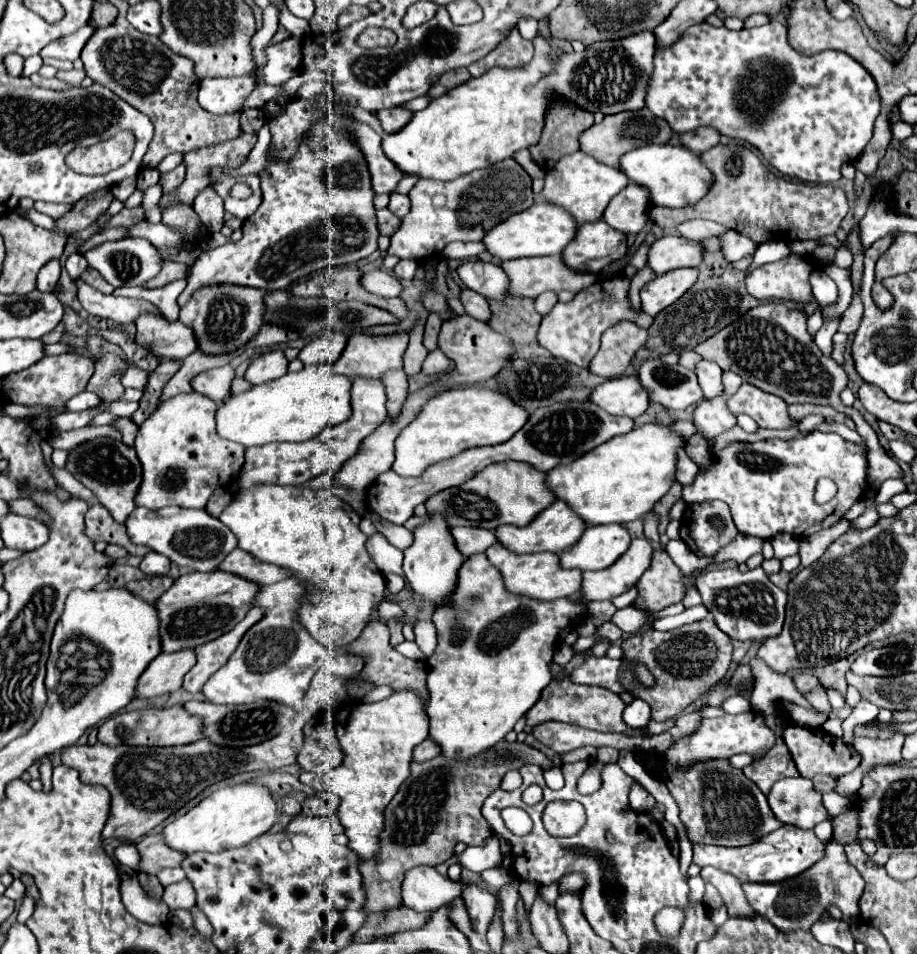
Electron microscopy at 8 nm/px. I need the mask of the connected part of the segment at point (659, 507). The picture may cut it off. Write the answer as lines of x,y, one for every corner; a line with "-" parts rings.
674,481
674,485
672,485
672,489
654,505
654,511
662,517
662,523
660,523
660,531
664,531
664,523
666,523
666,515
668,515
668,511
670,511
670,507
678,501
682,497
682,485
680,485
680,481

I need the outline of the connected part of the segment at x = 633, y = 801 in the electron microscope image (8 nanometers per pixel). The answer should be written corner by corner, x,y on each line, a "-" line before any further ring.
635,781
629,795
630,806
636,811
648,812
655,805
655,798
641,785

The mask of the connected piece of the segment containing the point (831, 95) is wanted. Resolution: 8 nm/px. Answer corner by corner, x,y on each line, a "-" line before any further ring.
770,21
768,27
764,25
764,27
740,29
740,31
726,29
724,26
712,27
708,23
700,23
700,25
692,25
670,47
656,51
652,81
648,81
646,107
656,117
668,121
668,125
674,133
686,133
686,131
692,131
692,129
698,129
698,127
712,127
712,129
720,131
720,135
724,135
724,137
740,139
740,141
754,145
764,155
764,159
786,177
794,177
794,179
800,179
804,183
834,183
842,177
840,167
844,163
856,161
856,157
860,157
860,153
864,151
864,147
872,139
872,127
874,127
876,117
880,115
880,95
876,93
876,83
872,81
872,75
856,59
852,59
852,57
848,57
840,51
824,51
824,53
816,53
812,57
806,57
806,55
802,55
802,53
798,53
796,49
790,47
788,37
786,37
786,27
778,21

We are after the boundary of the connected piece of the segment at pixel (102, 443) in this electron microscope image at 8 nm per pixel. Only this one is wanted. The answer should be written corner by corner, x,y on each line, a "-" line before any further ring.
96,437
72,449
64,469
70,471
82,485
86,485
98,497
98,501
110,511
114,521
124,523
126,517
134,511
134,497
142,483
142,467
134,453
134,447
128,447
124,441
116,441
110,437

